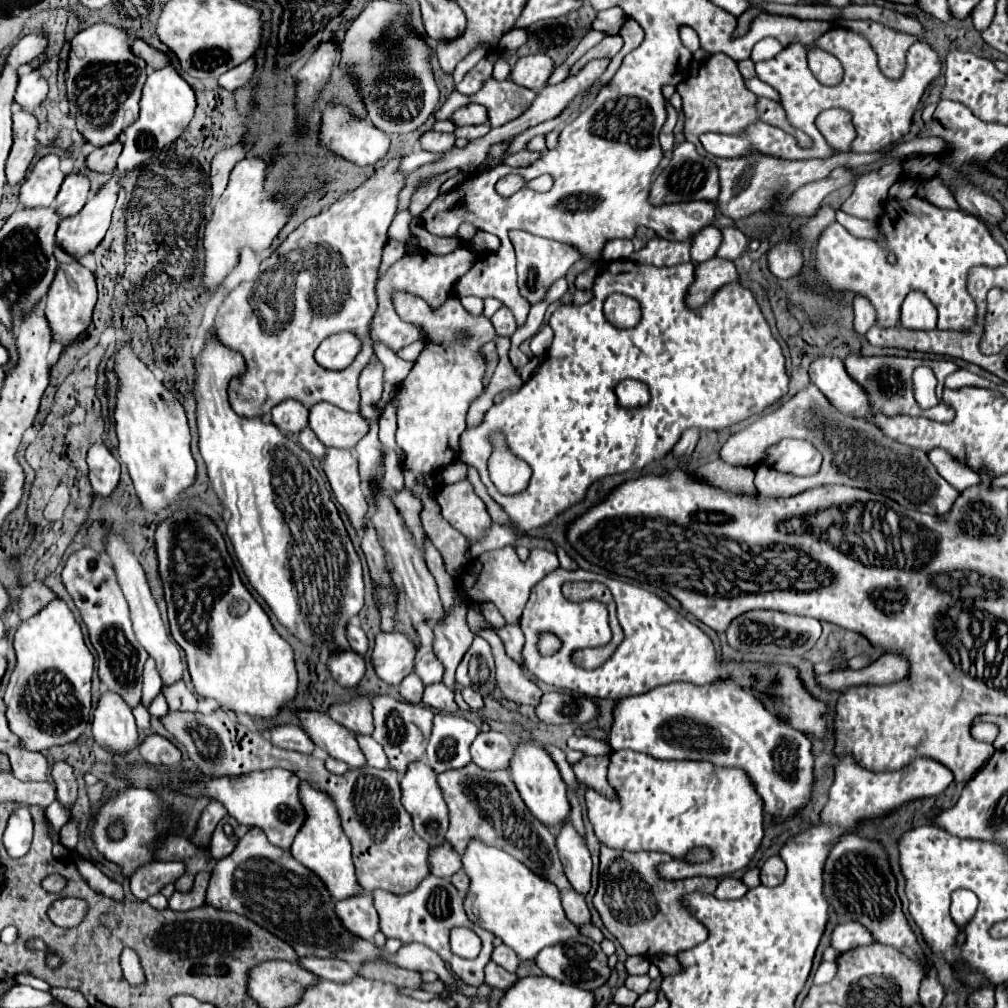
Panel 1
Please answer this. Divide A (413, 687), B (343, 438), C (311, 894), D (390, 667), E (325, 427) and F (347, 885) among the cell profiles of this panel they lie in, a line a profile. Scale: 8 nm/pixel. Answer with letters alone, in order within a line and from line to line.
A
B E
C
D
F

